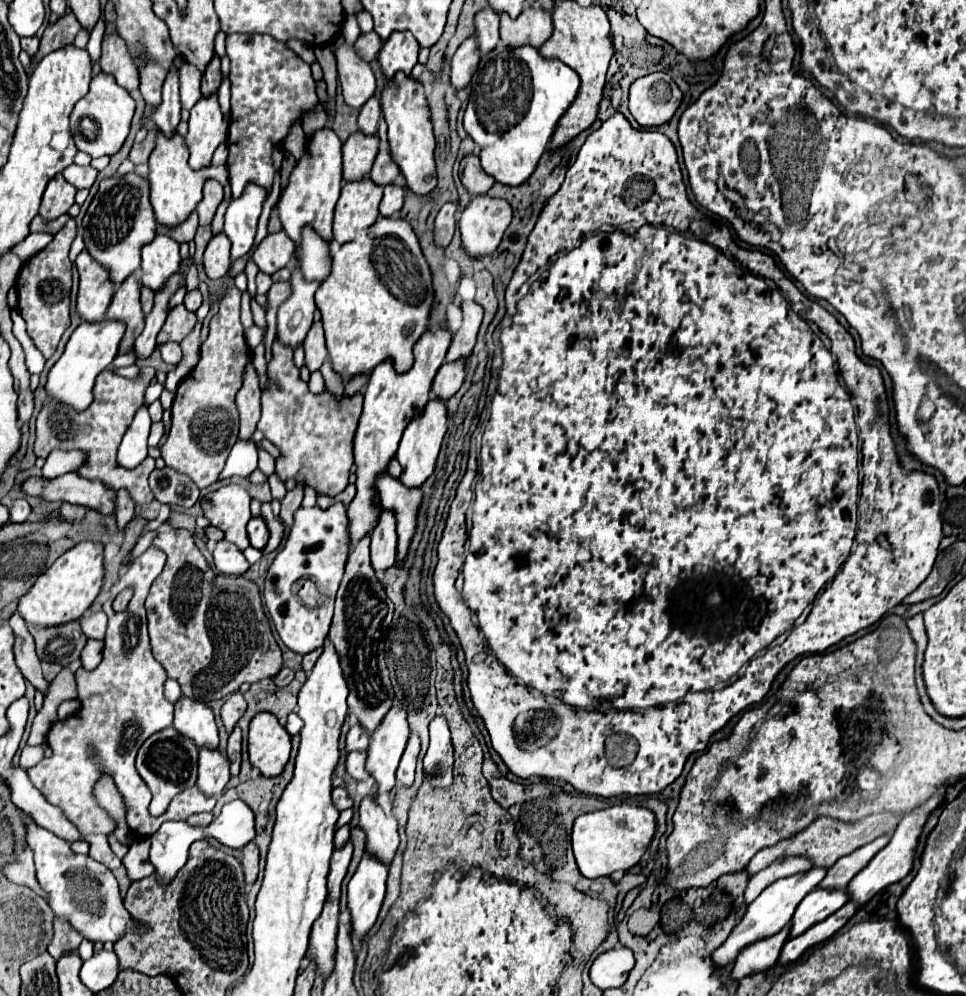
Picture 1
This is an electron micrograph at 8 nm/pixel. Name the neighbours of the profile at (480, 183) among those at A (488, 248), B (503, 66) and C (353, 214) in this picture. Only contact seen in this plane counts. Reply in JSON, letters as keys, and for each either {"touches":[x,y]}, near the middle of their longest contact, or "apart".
{"A":{"touches":[480,195]},"B":{"touches":[482,168]},"C":"apart"}

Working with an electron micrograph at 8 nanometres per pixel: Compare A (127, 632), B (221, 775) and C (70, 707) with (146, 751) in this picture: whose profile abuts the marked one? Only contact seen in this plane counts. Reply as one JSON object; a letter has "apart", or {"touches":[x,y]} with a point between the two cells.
{"A":{"touches":[145,782]},"B":{"touches":[196,766]},"C":"apart"}

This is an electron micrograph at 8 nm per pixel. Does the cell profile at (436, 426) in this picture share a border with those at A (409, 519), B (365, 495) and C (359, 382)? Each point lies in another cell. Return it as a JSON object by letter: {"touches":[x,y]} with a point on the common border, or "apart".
{"A":{"touches":[406,485]},"B":{"touches":[409,422]},"C":"apart"}

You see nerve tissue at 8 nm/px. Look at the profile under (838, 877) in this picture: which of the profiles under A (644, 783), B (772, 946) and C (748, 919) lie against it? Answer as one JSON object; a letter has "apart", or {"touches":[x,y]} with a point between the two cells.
{"A":"apart","B":"apart","C":{"touches":[823,878]}}

